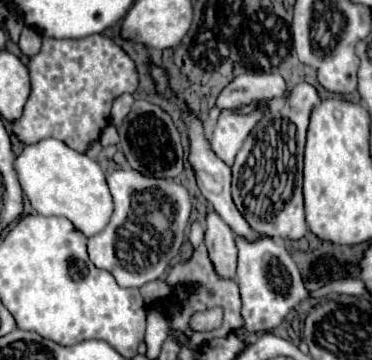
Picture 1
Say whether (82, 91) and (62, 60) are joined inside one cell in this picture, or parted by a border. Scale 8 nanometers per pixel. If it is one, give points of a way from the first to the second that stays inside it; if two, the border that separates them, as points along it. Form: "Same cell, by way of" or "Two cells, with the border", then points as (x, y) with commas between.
Same cell, by way of (84, 93), (91, 81), (84, 74)

